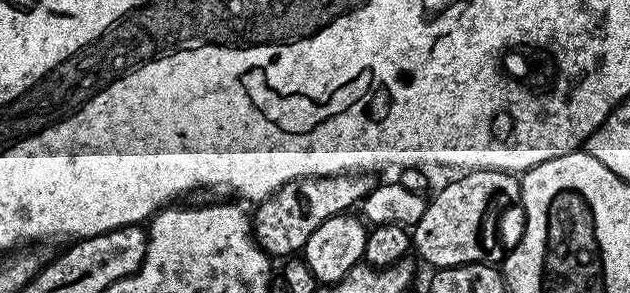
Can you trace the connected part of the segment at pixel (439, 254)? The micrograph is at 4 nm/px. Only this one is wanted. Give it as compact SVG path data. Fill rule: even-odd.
M474 169L444 185L430 197L422 219L411 230L411 248L436 269L503 262L506 253L496 242L500 216L520 199L519 180L511 173Z

